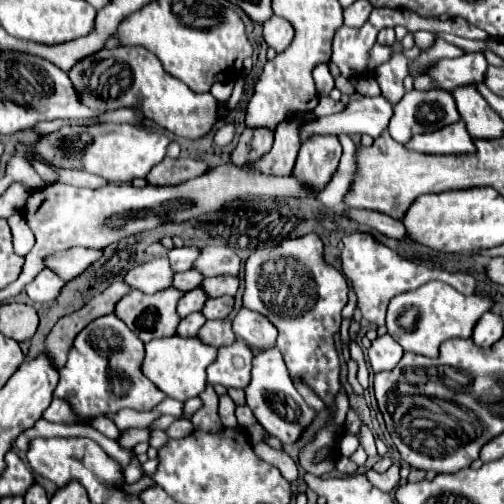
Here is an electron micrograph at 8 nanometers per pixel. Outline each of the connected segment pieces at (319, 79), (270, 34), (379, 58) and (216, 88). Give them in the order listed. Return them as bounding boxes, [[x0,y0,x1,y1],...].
[[314,64,334,96],[264,16,294,54],[372,44,394,64],[212,82,232,100]]

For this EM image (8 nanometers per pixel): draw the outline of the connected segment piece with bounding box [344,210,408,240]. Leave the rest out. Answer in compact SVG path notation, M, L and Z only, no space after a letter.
M348 210L348 212L344 212L344 216L356 220L358 224L372 226L372 228L380 230L382 234L398 238L398 240L402 240L402 238L408 236L406 226L402 224L402 220L396 220L396 218L380 214L380 212L372 212L372 210Z

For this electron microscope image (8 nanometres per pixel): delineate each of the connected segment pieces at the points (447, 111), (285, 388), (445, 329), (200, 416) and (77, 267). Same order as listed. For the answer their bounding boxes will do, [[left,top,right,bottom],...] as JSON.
[[390,90,460,144],[244,346,316,444],[386,280,492,358],[192,384,224,432],[48,248,102,280]]

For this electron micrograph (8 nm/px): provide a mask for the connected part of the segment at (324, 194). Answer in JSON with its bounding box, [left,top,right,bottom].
[318,136,356,210]

